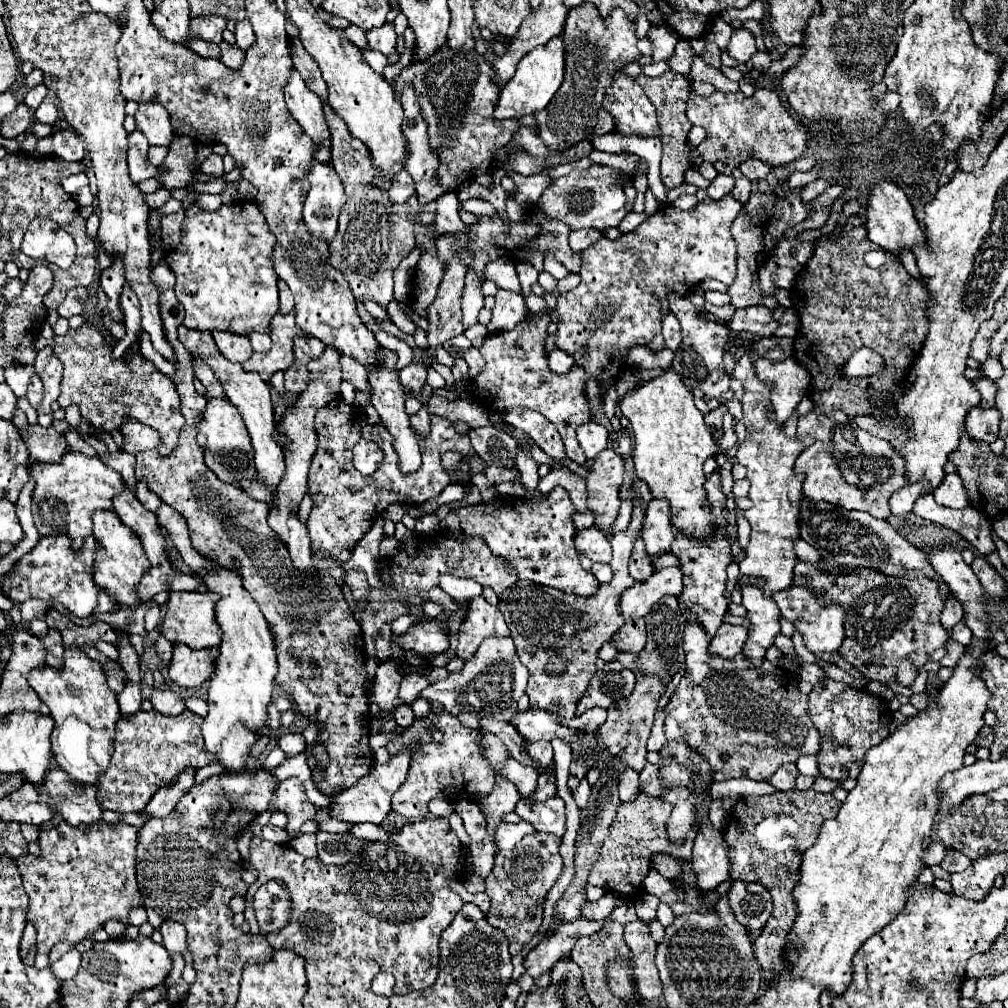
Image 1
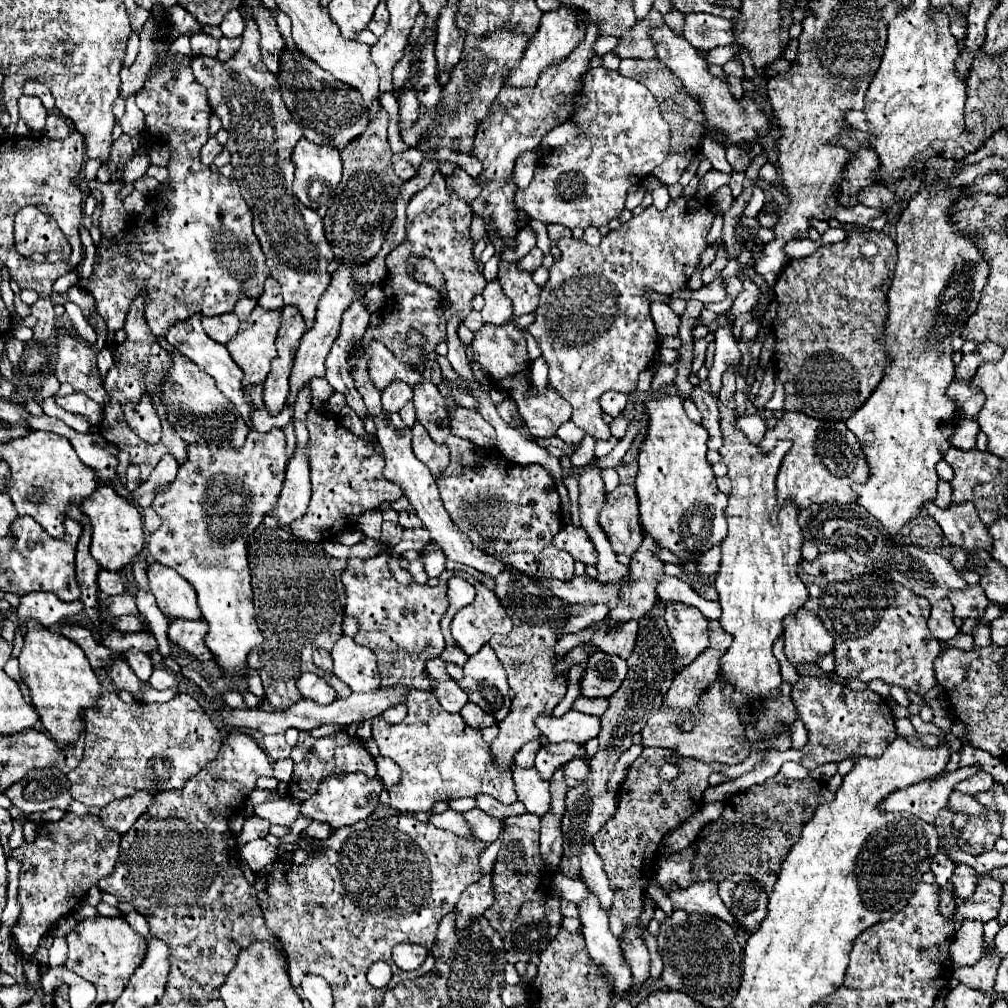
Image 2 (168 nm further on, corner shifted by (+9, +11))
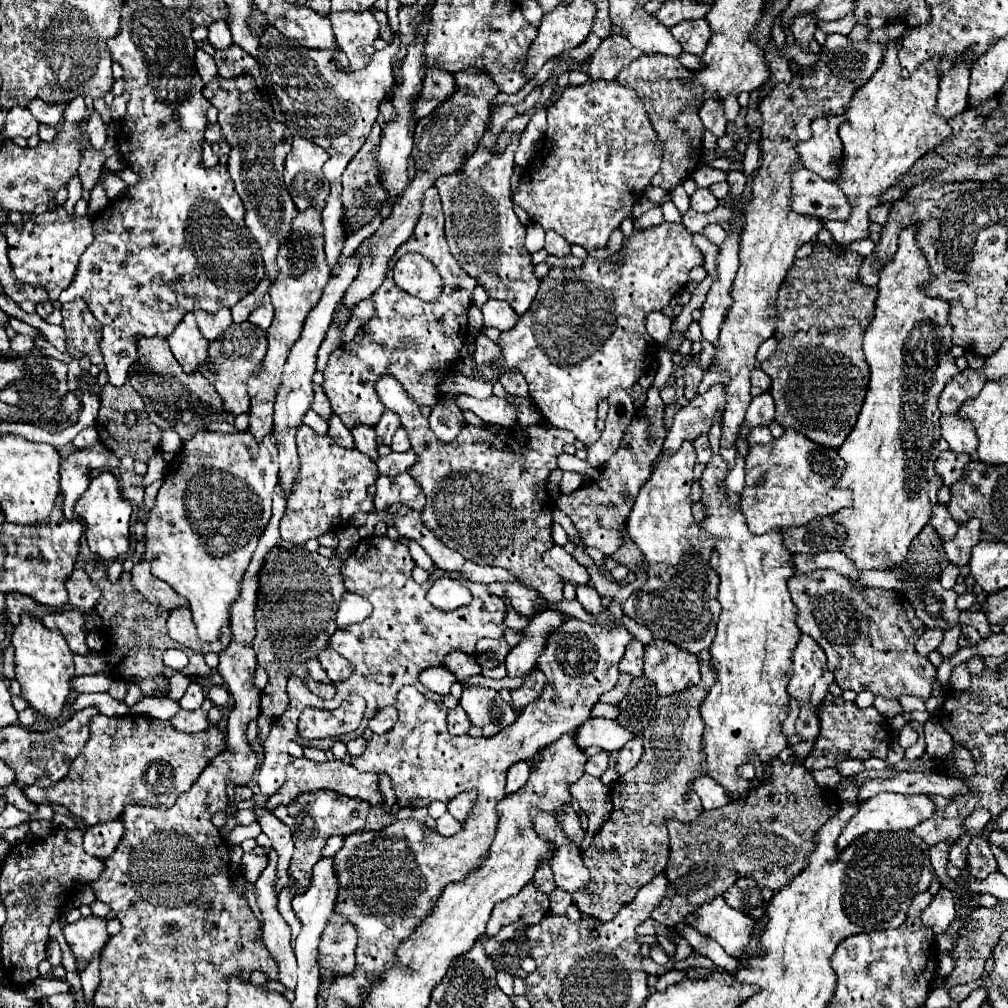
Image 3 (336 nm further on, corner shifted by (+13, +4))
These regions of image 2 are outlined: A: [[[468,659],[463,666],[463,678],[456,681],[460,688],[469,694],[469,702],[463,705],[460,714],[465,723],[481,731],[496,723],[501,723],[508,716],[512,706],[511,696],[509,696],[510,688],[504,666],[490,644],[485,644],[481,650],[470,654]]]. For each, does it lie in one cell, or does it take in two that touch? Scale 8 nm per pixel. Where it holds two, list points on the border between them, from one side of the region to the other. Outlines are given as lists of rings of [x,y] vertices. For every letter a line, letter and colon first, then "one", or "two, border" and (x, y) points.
A: two, border (469, 701), (479, 705), (496, 722)

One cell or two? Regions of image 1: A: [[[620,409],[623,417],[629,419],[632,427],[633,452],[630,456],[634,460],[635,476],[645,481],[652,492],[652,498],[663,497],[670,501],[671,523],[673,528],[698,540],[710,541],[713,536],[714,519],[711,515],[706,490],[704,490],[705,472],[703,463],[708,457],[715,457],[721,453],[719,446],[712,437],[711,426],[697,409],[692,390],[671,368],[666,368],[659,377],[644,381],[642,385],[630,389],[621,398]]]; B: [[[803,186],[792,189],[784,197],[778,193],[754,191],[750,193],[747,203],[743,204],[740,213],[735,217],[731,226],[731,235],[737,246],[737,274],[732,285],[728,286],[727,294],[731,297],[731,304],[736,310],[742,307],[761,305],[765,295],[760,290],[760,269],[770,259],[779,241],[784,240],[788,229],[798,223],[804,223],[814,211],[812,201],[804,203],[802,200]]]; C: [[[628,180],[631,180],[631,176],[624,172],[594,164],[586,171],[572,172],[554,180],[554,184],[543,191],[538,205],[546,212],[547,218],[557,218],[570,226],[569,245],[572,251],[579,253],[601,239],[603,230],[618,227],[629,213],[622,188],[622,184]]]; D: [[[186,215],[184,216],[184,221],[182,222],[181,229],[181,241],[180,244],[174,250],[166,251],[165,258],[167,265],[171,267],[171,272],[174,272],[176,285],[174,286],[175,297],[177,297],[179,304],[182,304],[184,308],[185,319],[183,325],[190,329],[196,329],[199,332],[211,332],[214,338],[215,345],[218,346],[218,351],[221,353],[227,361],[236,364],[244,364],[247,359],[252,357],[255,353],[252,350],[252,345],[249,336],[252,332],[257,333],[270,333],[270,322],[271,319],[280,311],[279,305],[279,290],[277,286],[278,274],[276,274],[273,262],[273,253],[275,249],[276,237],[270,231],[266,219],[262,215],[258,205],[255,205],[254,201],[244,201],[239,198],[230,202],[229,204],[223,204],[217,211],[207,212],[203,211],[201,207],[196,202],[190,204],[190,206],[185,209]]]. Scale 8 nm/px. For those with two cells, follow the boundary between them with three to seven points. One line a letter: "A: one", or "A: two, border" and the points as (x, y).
A: one
B: one
C: two, border (572, 230), (592, 227), (602, 231)
D: two, border (211, 332), (216, 329), (248, 336)

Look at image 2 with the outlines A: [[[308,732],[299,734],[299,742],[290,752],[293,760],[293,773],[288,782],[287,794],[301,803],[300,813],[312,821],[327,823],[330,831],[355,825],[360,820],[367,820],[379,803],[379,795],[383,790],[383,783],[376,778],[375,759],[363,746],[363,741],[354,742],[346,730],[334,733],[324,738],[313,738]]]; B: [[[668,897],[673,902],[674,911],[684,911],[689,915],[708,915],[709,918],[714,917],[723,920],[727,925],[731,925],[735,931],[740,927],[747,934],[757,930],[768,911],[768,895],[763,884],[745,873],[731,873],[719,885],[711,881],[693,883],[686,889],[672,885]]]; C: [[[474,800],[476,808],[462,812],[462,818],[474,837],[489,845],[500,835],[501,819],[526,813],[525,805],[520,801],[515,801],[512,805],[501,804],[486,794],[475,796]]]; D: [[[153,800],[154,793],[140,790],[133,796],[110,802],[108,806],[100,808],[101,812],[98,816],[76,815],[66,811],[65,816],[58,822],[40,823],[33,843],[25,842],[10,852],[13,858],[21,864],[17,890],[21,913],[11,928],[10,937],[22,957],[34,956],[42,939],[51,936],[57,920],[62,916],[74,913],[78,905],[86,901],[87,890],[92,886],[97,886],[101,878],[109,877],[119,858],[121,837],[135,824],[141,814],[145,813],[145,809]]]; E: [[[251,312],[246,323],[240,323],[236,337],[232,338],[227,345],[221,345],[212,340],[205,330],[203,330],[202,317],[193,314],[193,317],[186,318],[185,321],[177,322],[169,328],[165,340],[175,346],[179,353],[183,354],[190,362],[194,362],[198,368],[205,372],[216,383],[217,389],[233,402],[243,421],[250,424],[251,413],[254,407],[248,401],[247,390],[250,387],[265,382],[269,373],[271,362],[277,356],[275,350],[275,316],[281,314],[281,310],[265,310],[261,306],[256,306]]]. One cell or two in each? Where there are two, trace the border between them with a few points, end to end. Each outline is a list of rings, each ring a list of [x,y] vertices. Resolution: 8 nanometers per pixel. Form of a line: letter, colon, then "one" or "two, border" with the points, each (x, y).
A: two, border (375, 777), (370, 778), (359, 772), (329, 774), (319, 782), (314, 792), (301, 803)
B: two, border (718, 885), (718, 895), (733, 915), (738, 927)
C: two, border (476, 807), (479, 807), (492, 817), (500, 819)
D: two, border (98, 816), (106, 827), (121, 836)
E: two, border (226, 345), (226, 350), (230, 357), (243, 374), (241, 383), (247, 389)

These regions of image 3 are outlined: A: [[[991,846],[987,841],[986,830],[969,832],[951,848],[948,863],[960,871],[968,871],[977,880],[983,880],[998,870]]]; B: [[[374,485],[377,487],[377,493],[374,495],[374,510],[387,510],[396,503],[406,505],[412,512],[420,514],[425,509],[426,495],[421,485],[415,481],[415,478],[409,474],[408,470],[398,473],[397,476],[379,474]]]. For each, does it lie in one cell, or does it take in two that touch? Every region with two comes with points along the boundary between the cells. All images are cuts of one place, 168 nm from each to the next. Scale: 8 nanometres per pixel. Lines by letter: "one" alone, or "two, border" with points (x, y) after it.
A: two, border (985, 834), (976, 833), (965, 844), (966, 870)
B: one

